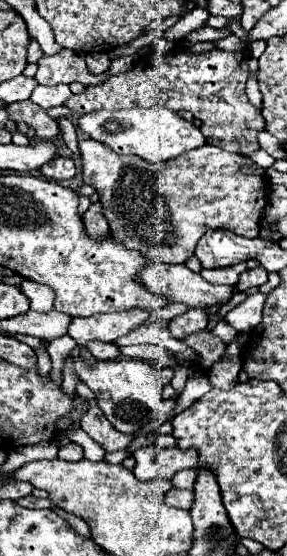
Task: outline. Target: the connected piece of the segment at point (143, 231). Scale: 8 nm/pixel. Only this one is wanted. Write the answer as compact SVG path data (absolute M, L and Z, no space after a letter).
M82 140L78 142L78 148L80 148L80 154L82 154L82 176L84 176L84 184L90 184L92 188L96 188L98 196L100 196L100 204L104 206L104 216L108 220L108 226L110 226L110 234L122 242L128 250L136 250L140 252L142 256L150 258L150 260L160 260L164 264L184 264L190 256L194 256L194 248L196 248L196 242L206 234L206 228L210 230L230 230L238 236L244 236L244 238L258 238L258 230L260 230L260 220L262 220L262 214L264 214L264 208L268 206L268 182L264 176L260 174L246 174L244 168L246 166L254 166L254 162L248 158L248 156L242 156L242 154L232 154L232 152L226 152L218 146L212 146L212 144L204 144L200 148L194 148L194 150L188 150L184 154L180 154L178 158L170 160L170 162L164 162L164 164L150 164L138 156L120 156L120 154L114 154L110 148L106 146L100 146L100 142L94 142L94 140Z

